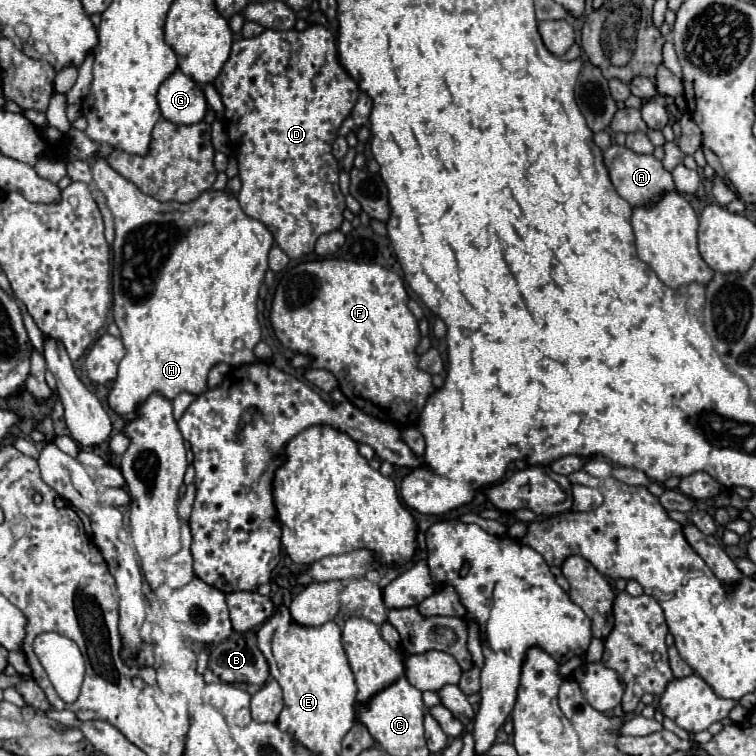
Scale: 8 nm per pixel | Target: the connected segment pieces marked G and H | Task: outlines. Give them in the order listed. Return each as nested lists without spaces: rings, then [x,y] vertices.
[[[176,70],[158,90],[160,112],[174,124],[196,124],[208,112],[202,86]]]
[[[68,132],[70,146],[66,160],[90,160],[96,188],[106,196],[106,206],[114,216],[116,240],[112,244],[112,294],[114,322],[120,328],[126,356],[118,366],[118,376],[112,384],[108,404],[124,420],[132,420],[136,406],[152,392],[160,392],[172,400],[180,392],[202,394],[212,366],[226,362],[232,366],[256,362],[254,346],[260,342],[258,324],[258,292],[268,270],[268,252],[274,246],[270,230],[246,216],[228,190],[206,190],[192,202],[158,202],[140,192],[130,180],[108,166],[104,158],[94,160],[98,144],[84,132]]]

